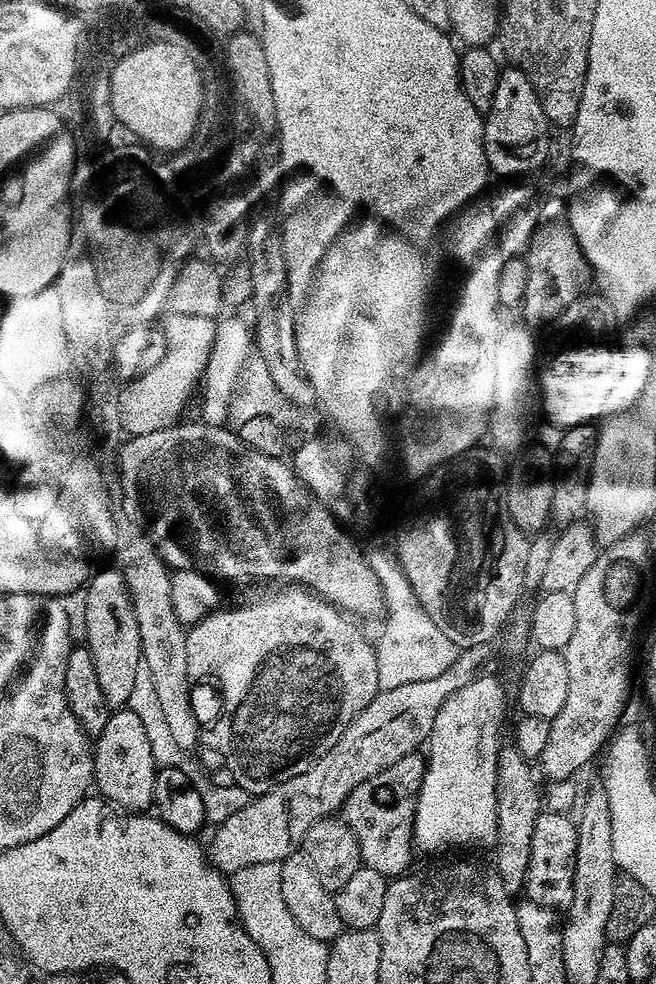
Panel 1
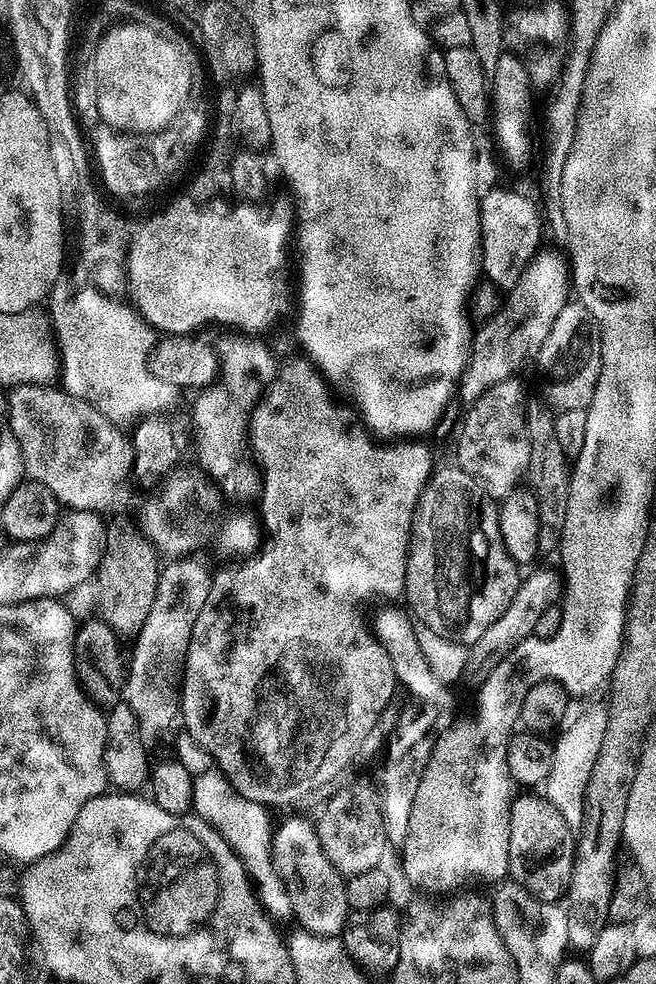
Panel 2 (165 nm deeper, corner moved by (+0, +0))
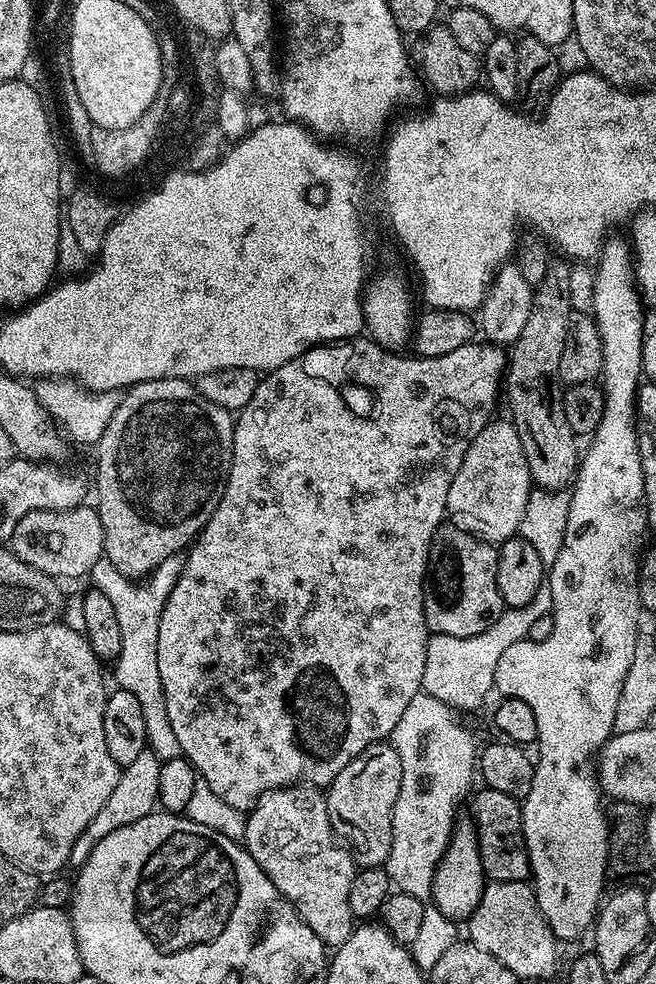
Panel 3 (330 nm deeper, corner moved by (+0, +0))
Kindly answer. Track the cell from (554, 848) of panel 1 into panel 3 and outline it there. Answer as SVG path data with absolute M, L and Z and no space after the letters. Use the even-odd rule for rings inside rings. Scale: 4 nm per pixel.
M487 786L481 787L481 789L481 792L476 790L471 793L472 817L470 820L476 829L476 845L482 860L482 870L485 877L497 884L518 882L519 880L527 881L531 877L532 867L528 861L528 851L524 845L524 814L521 801L510 794L502 794L502 790L494 790Z

